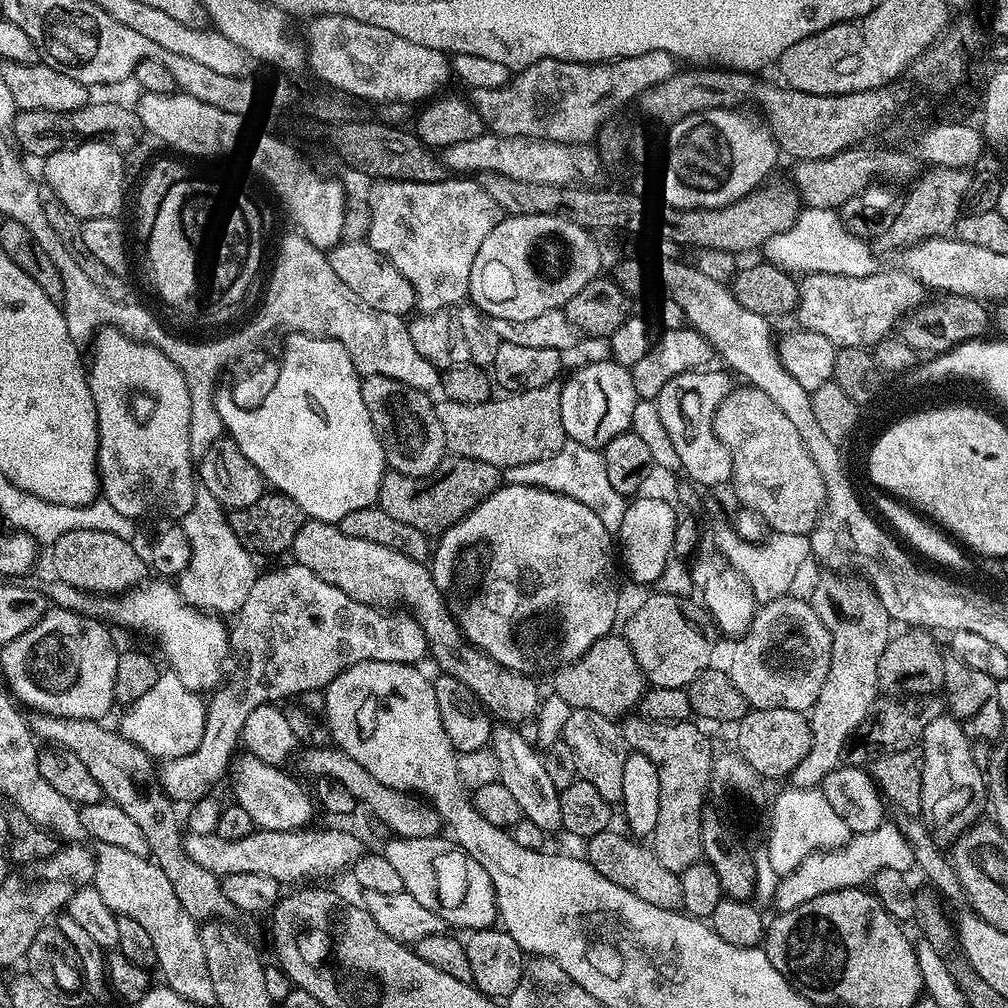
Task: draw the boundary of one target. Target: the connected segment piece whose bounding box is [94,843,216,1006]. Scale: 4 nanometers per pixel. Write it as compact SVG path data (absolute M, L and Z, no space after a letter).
M97 843L94 848L96 859L96 875L94 887L102 894L102 902L117 916L129 916L134 922L140 923L150 934L154 942L154 954L156 955L156 968L164 975L163 983L172 988L182 998L194 1002L198 1006L216 1004L214 986L210 986L210 970L206 970L206 954L202 954L202 938L197 921L178 902L178 894L174 894L174 886L170 886L170 878L162 874L162 870L151 859L142 857L132 848L119 848L116 844Z

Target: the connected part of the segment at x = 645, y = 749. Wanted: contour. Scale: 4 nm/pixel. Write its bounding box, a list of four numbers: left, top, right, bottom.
[621,715,714,872]

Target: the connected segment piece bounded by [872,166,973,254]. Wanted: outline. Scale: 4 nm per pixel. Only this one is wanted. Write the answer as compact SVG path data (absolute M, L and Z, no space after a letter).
M942 166L933 167L928 171L921 173L909 187L910 192L905 200L903 197L890 229L873 239L872 248L875 253L882 254L900 249L903 251L924 240L947 237L955 229L963 211L962 199L973 175L967 169Z

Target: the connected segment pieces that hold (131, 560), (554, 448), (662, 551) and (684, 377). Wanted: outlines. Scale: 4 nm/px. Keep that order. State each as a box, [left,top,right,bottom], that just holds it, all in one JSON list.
[[50,530,146,594],[434,383,567,469],[616,495,678,584],[654,368,733,486]]

